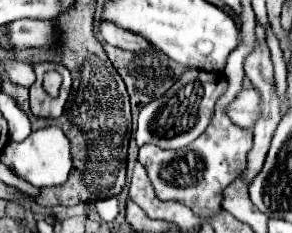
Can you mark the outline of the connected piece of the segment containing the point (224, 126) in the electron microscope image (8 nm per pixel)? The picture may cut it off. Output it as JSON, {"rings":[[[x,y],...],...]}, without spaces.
{"rings":[[[241,29],[241,43],[235,51],[231,51],[225,67],[225,77],[229,81],[229,89],[219,97],[215,105],[215,115],[205,133],[195,139],[189,147],[169,151],[153,145],[145,145],[139,149],[139,163],[145,165],[153,189],[161,201],[179,201],[189,205],[201,217],[213,217],[221,209],[221,193],[223,189],[237,179],[247,167],[247,153],[253,145],[253,135],[247,129],[235,127],[225,115],[225,107],[235,99],[241,91],[243,83],[243,59],[251,53],[255,41],[255,29]]]}

